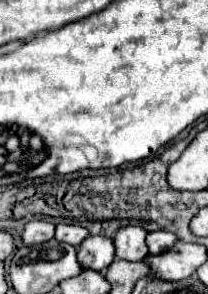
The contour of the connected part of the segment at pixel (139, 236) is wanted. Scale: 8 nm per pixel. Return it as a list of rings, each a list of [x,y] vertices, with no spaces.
[[[128,225],[118,231],[114,237],[116,247],[116,259],[124,261],[142,261],[148,257],[148,245],[146,245],[148,231],[138,225]]]

